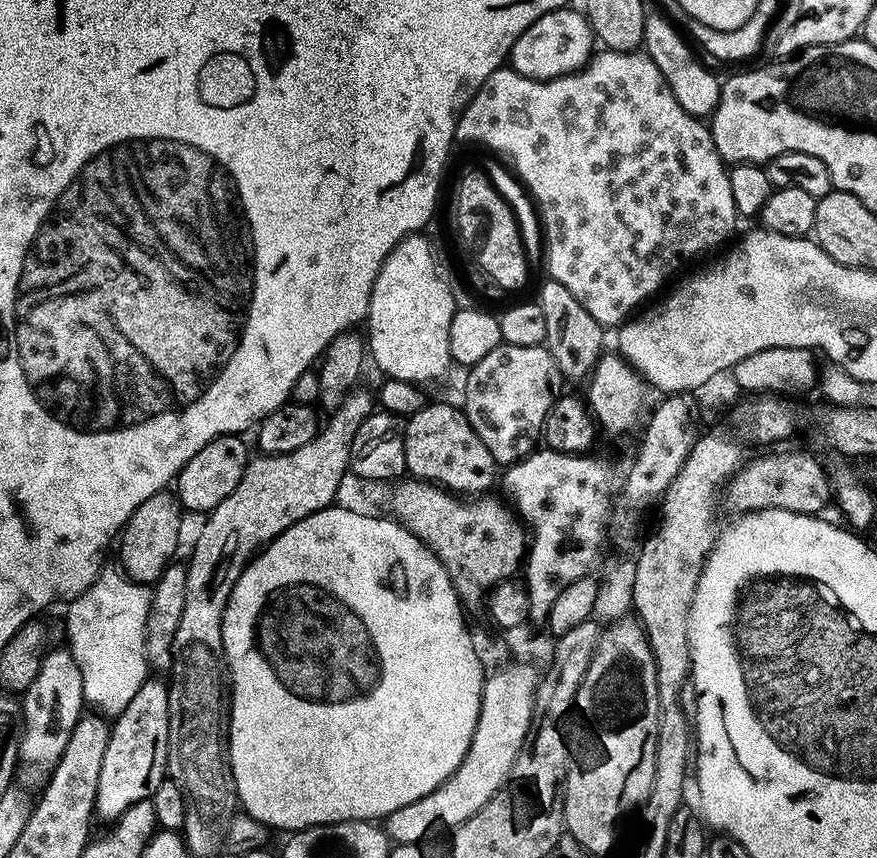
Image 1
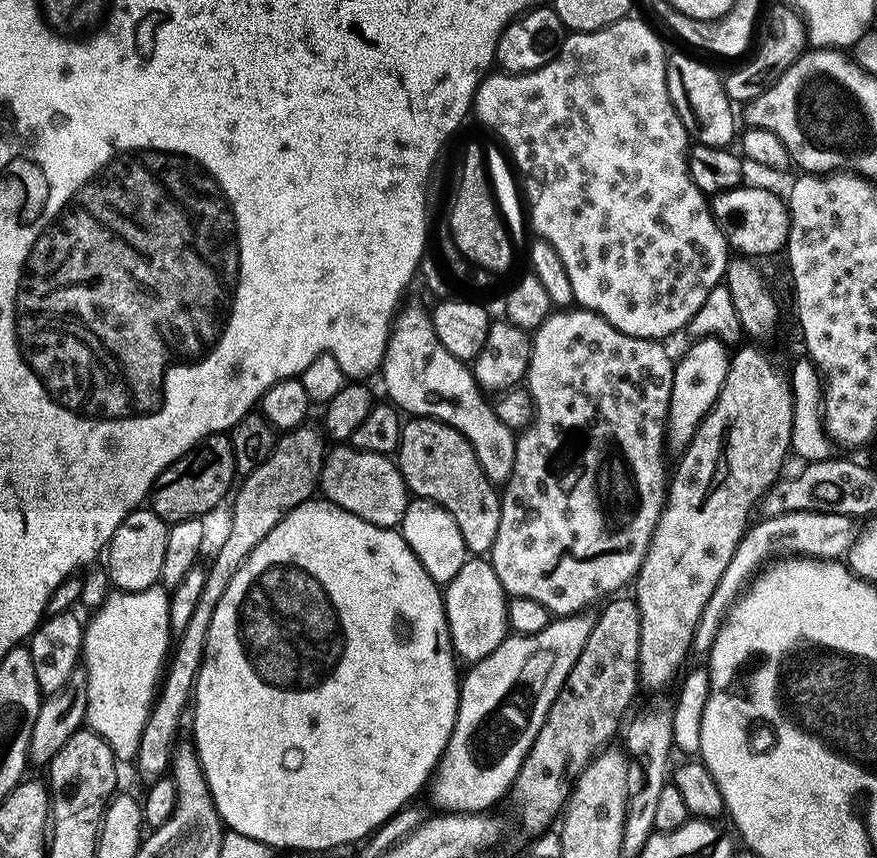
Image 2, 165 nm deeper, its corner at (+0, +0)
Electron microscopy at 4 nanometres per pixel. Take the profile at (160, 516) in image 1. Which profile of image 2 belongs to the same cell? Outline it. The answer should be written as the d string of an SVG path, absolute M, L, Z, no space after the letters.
M148 506L137 508L120 523L118 530L114 530L106 549L108 583L113 589L137 592L160 584L169 527L166 521L158 518L158 514L154 514Z

